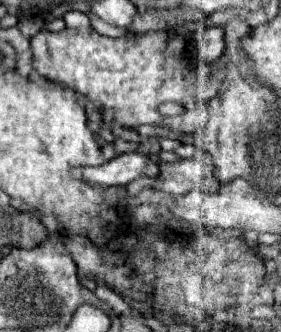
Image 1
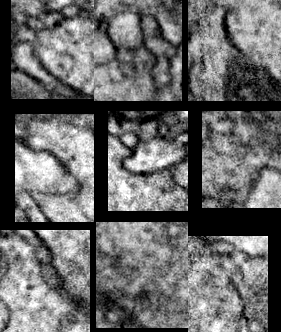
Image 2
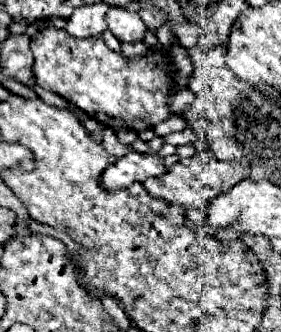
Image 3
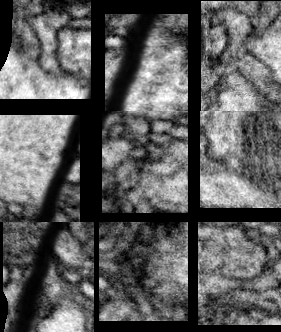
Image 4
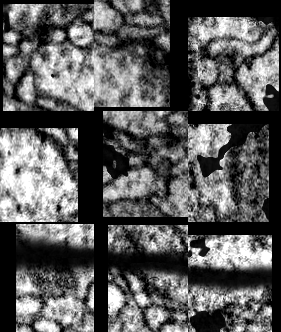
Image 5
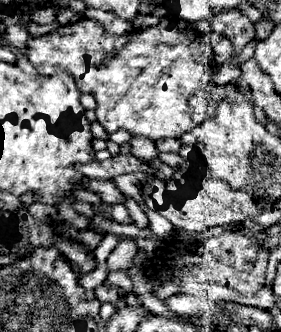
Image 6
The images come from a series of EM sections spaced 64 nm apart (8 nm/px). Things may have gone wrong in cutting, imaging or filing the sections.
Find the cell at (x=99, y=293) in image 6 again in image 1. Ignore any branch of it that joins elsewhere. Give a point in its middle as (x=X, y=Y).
(x=117, y=303)

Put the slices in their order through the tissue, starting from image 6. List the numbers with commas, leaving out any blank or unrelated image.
6, 4, 1, 5, 3, 2

